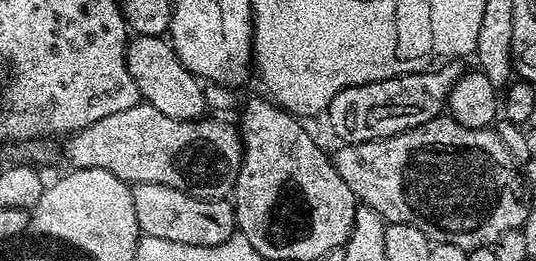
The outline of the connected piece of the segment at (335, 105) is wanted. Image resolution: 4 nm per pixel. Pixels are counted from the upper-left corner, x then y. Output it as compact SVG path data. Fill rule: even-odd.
M449 60L417 74L400 74L387 80L343 88L343 92L339 92L331 100L327 119L333 125L334 132L345 138L341 140L346 143L379 140L395 136L419 124L427 124L427 120L442 117L451 88L462 76L461 66L460 61Z

